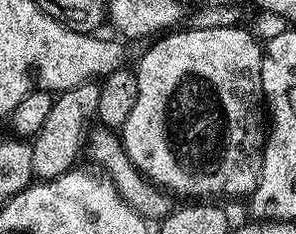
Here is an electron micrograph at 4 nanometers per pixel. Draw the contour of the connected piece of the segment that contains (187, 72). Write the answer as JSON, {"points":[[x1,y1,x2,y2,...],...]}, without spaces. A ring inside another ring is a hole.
{"points":[[242,26,233,28,210,28,209,30,193,30,184,27,183,32,171,30,160,35,155,45,139,60,137,67,137,102,129,113,129,118,123,123,121,129,121,143,127,159,146,174,156,184,164,186,172,193,181,192,189,198,221,196,250,197,259,185,261,166,263,165,263,146,265,143,265,97,261,86,261,62,263,61,264,45,257,39,254,31,247,32]]}

